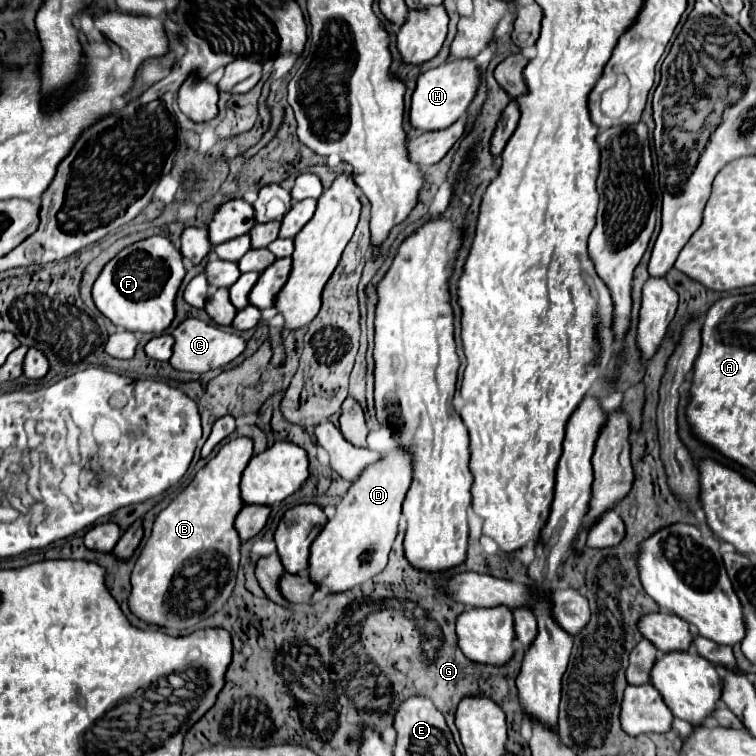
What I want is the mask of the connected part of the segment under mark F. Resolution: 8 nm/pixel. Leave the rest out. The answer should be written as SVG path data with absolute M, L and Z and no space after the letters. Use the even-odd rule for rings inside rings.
M150 236L122 248L92 286L94 306L120 330L162 334L174 318L174 298L186 270L182 254L166 236Z

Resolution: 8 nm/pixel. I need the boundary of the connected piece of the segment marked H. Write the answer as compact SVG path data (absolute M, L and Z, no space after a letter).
M448 60L446 64L424 72L418 78L416 90L412 94L410 126L422 132L434 132L434 130L448 128L458 118L466 116L468 106L476 96L478 84L480 84L480 76L478 76L478 68L474 60Z

